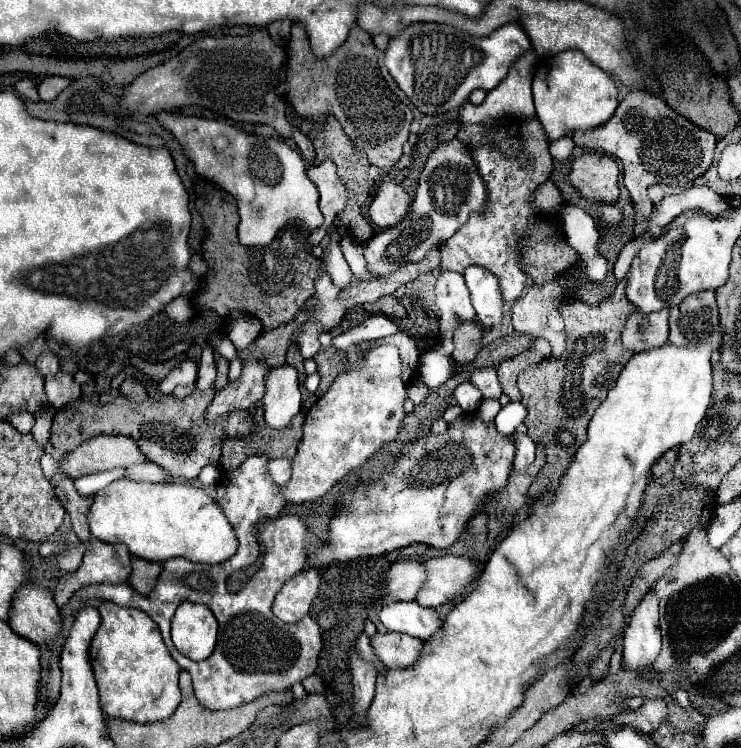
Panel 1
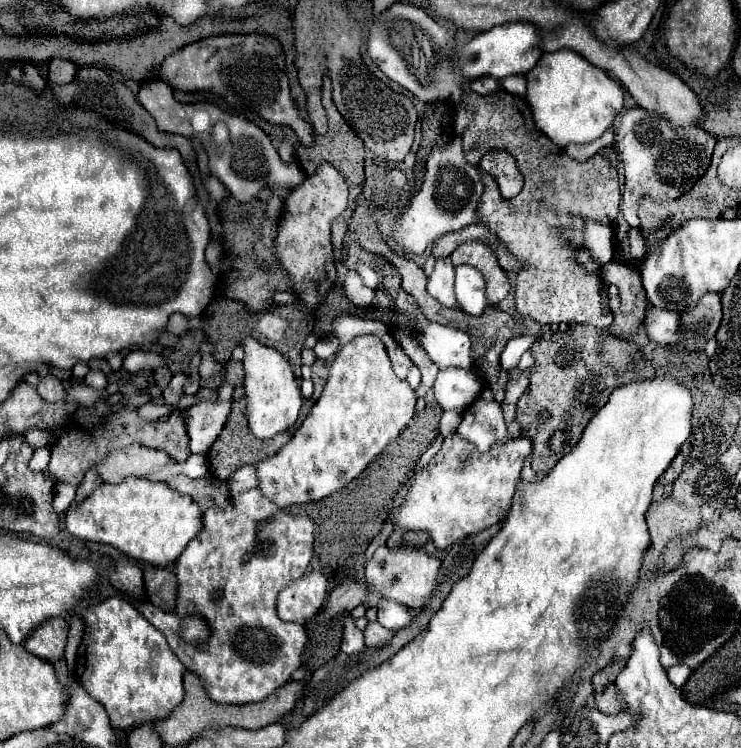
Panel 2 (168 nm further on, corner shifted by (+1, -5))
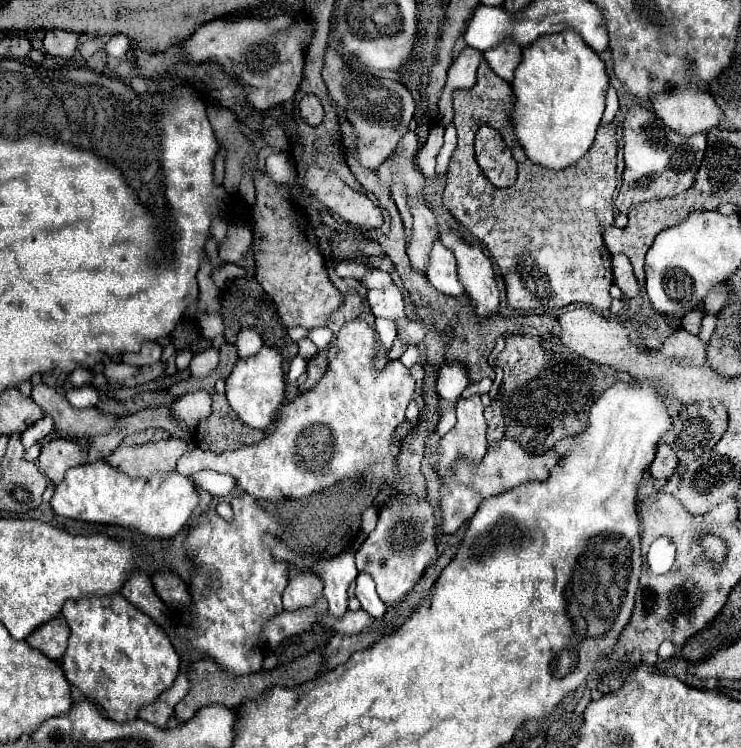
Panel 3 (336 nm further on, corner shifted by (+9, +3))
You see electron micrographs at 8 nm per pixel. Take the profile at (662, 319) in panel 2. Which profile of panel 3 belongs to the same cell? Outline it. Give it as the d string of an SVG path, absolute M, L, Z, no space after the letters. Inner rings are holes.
M694 309L694 313L686 313L686 317L682 317L682 321L680 321L680 327L682 327L684 331L692 333L692 335L698 335L702 317L704 317L702 309Z

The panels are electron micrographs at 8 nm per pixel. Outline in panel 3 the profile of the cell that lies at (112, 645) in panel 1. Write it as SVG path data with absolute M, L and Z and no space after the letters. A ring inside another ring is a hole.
M122 593L114 595L88 595L84 599L66 601L62 615L70 627L68 649L62 657L66 679L78 687L90 701L102 707L112 721L134 721L140 707L154 703L166 689L170 689L180 673L180 657L174 651L168 635L140 609L130 605Z

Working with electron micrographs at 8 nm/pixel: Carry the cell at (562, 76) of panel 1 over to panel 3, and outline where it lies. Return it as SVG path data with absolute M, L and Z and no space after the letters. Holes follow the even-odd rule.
M576 31L544 35L522 49L522 61L512 81L512 91L516 95L512 117L516 137L530 161L548 169L574 165L594 141L608 87L610 79L602 59Z

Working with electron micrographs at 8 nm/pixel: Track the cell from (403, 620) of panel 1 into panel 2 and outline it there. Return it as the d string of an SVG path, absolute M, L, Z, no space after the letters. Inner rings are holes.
M380 599L376 609L378 609L378 623L384 625L386 629L390 629L390 631L402 629L402 627L410 625L410 621L412 621L410 611L404 605L398 605L396 601Z

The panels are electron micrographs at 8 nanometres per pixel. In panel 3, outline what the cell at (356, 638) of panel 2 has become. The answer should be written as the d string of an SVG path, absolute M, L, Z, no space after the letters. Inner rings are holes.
M348 548L338 554L334 559L328 561L319 561L318 565L312 569L318 573L326 585L324 595L330 603L328 613L334 619L340 619L348 611L348 587L350 583L358 577L356 571L354 548Z

